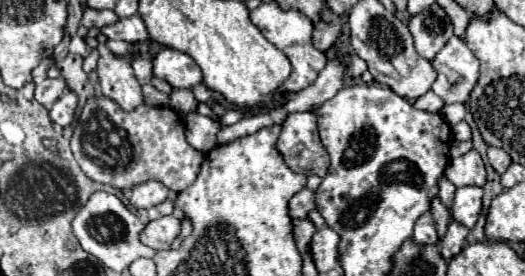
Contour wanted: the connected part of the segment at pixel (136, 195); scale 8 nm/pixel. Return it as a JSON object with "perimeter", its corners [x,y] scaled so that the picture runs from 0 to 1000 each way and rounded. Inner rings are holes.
{"perimeter":[[[274,659],[244,696],[244,725],[259,754],[290,754],[324,717],[324,688],[309,659]]]}

